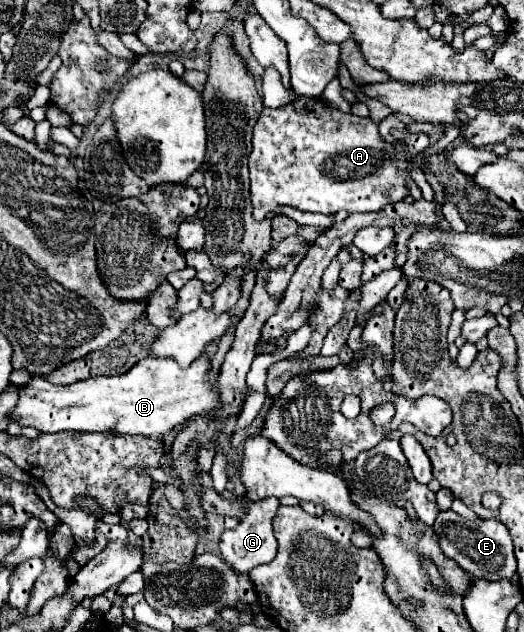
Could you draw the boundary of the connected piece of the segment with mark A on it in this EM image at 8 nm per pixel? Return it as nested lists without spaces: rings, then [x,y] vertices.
[[[295,98],[283,108],[263,108],[255,128],[253,128],[253,152],[249,156],[249,172],[251,172],[251,202],[253,202],[253,218],[263,220],[267,212],[275,210],[281,204],[307,210],[307,212],[319,212],[319,214],[333,214],[339,210],[347,212],[379,212],[387,204],[399,202],[409,196],[407,182],[411,182],[411,170],[417,168],[425,174],[433,174],[439,184],[445,188],[447,194],[455,192],[471,192],[471,188],[479,188],[471,176],[459,172],[447,160],[447,152],[435,152],[425,154],[419,152],[415,156],[409,156],[407,146],[399,140],[393,144],[387,142],[379,134],[379,124],[373,122],[369,116],[359,118],[353,114],[345,114],[341,110],[325,106],[325,102],[307,100],[307,98]]]

